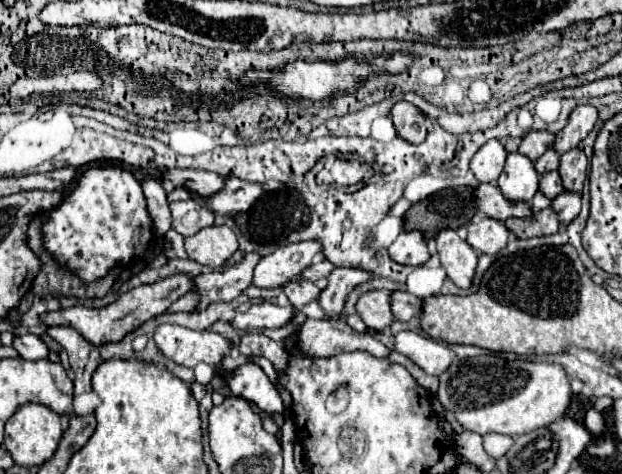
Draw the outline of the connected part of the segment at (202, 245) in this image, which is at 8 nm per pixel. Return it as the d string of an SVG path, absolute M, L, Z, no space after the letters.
M209 226L193 236L187 236L185 250L191 260L219 268L237 250L237 238L229 226Z

